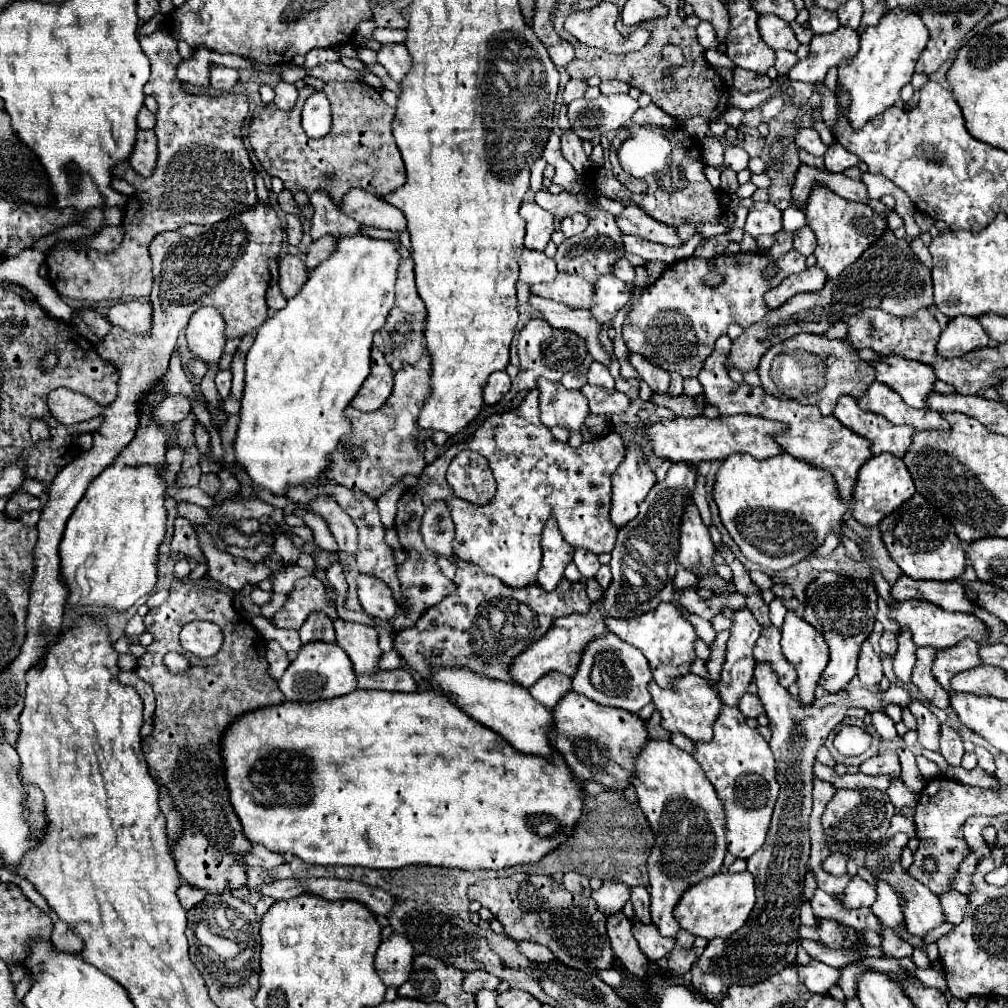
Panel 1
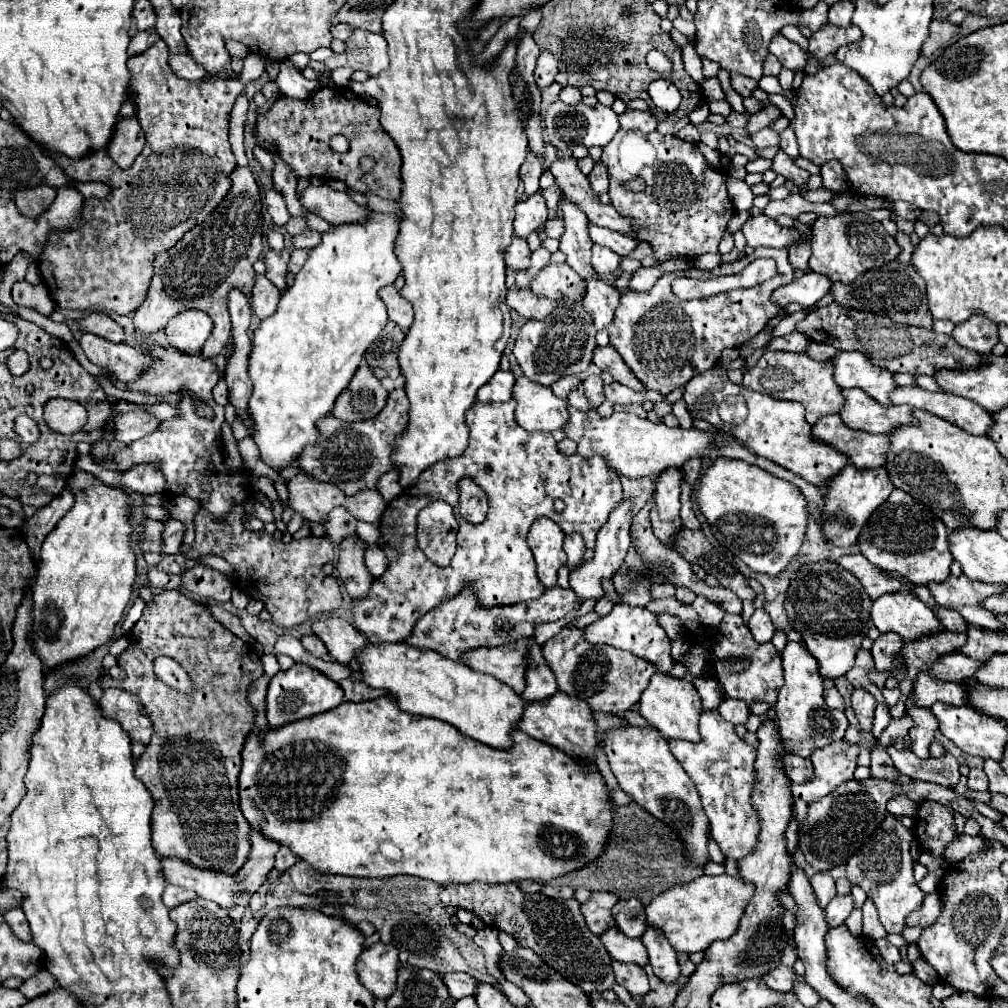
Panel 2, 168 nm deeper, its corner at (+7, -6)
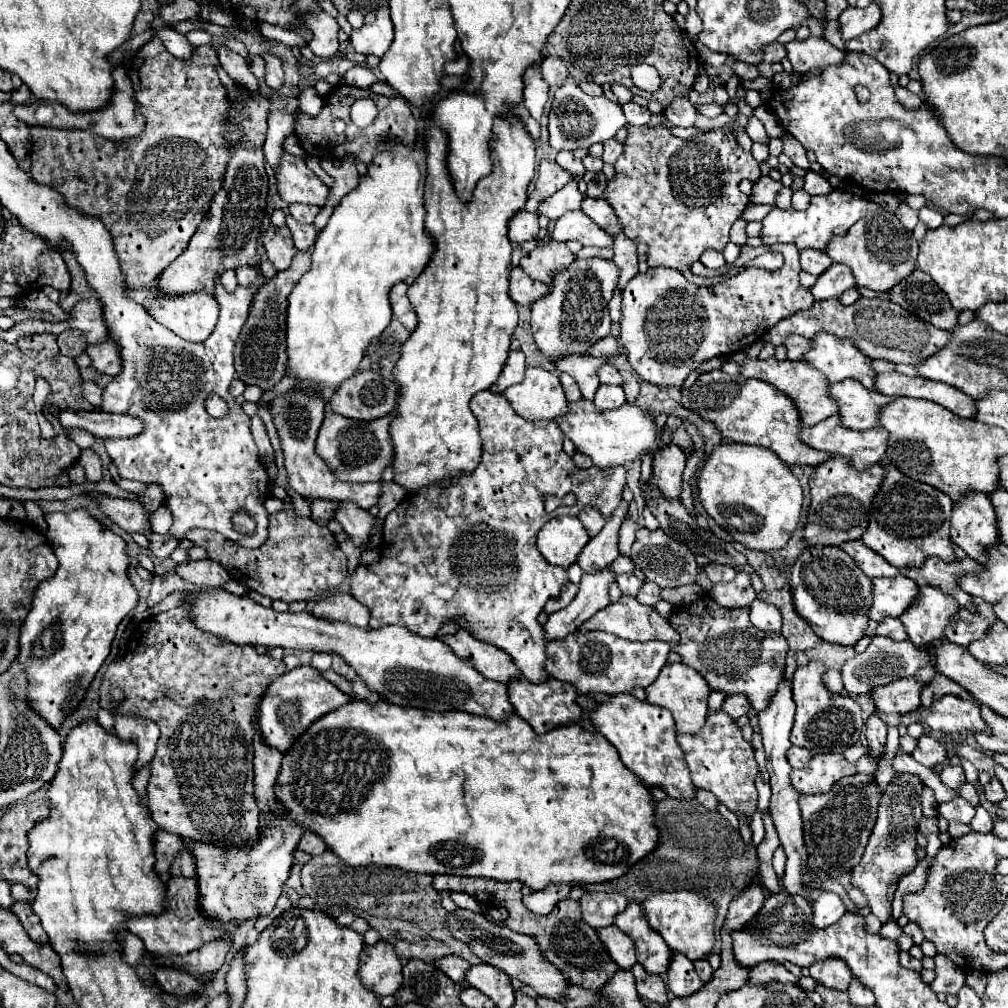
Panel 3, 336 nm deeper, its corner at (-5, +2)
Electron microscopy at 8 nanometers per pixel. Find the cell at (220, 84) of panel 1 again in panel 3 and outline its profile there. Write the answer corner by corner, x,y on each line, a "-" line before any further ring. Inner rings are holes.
162,26
162,28
154,28
154,34
158,38
162,38
164,46
168,48
170,54
174,54
176,58
190,58
190,54
194,54
194,46
190,46
188,38
184,34
178,34
174,32
170,26

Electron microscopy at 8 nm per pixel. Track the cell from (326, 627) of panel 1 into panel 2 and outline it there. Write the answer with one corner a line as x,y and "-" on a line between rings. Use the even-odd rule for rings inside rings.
314,634
304,636
304,638
302,638
302,646
304,646
310,654
314,654
316,658
322,658
322,660
334,662
334,660
332,660
332,656
330,656
330,652
326,650
326,646
324,646
322,642
318,642
318,638
314,638

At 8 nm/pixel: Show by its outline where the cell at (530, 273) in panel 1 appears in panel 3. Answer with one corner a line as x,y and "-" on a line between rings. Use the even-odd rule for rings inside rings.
526,210
518,212
510,220
508,236
510,236
510,240
512,240
514,246
518,246
522,242
528,242
528,240
536,240
536,236
538,236
538,216
530,214

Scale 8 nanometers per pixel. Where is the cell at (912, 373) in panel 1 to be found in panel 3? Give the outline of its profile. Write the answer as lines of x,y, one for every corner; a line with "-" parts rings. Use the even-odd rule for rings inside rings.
816,334
814,346
804,360
818,368
832,384
854,378
868,390
874,390
876,372
872,368
872,358
866,358
862,350
856,348
858,346
854,346
854,342
846,342
846,338
834,338
834,334

